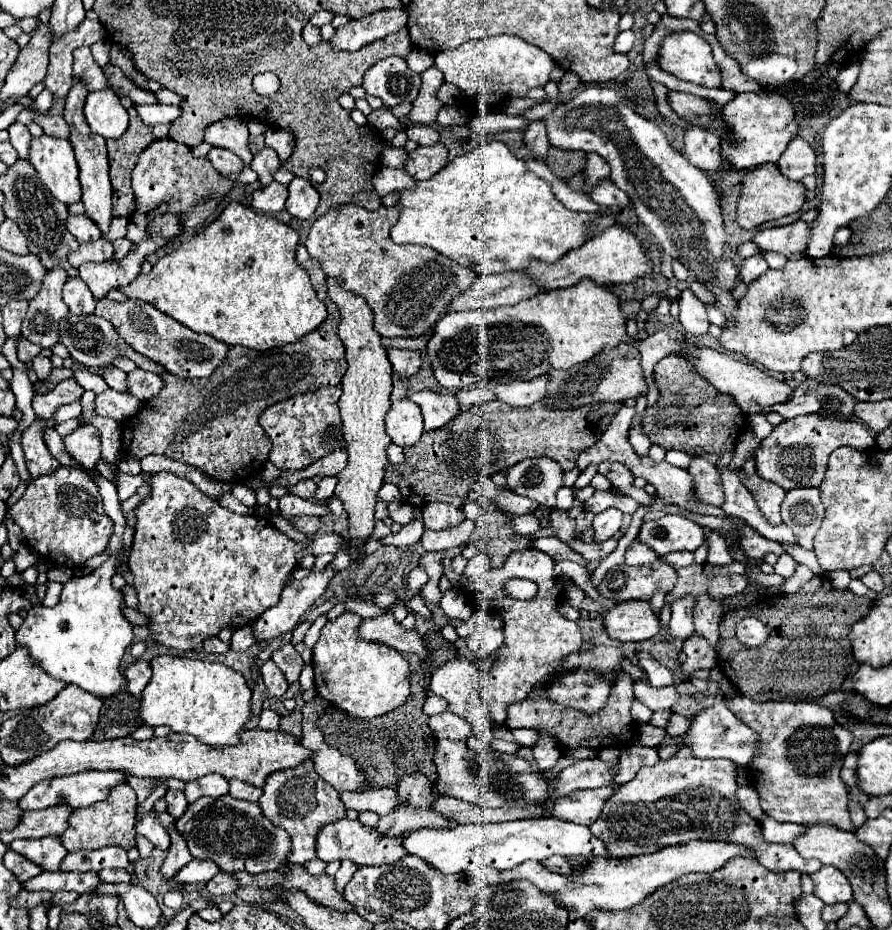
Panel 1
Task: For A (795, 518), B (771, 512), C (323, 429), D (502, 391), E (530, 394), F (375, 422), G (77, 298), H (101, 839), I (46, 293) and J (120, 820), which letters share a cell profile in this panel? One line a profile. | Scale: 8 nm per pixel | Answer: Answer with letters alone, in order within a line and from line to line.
A
B
C
D E
F
G
H J
I

